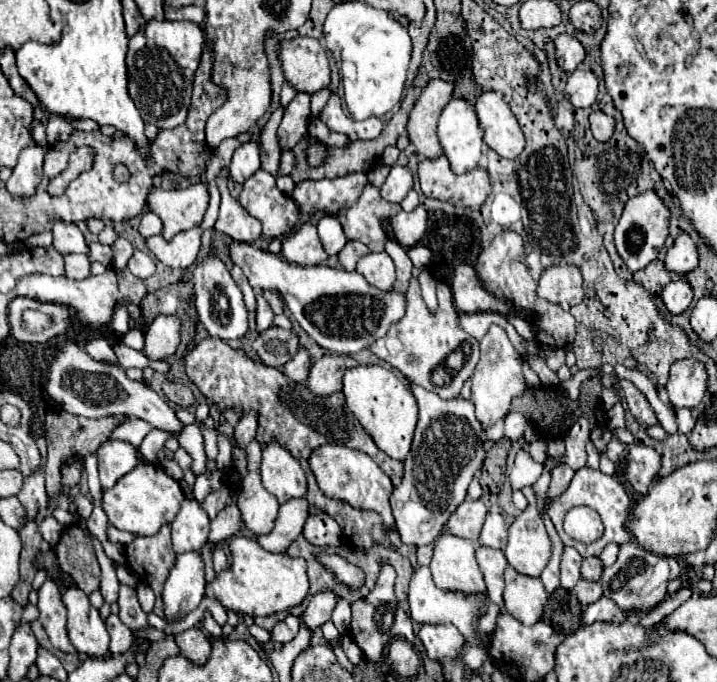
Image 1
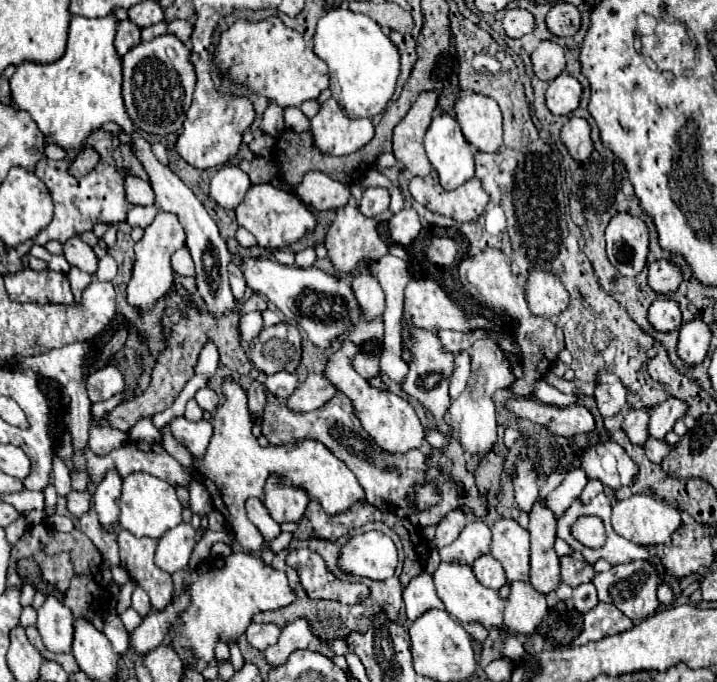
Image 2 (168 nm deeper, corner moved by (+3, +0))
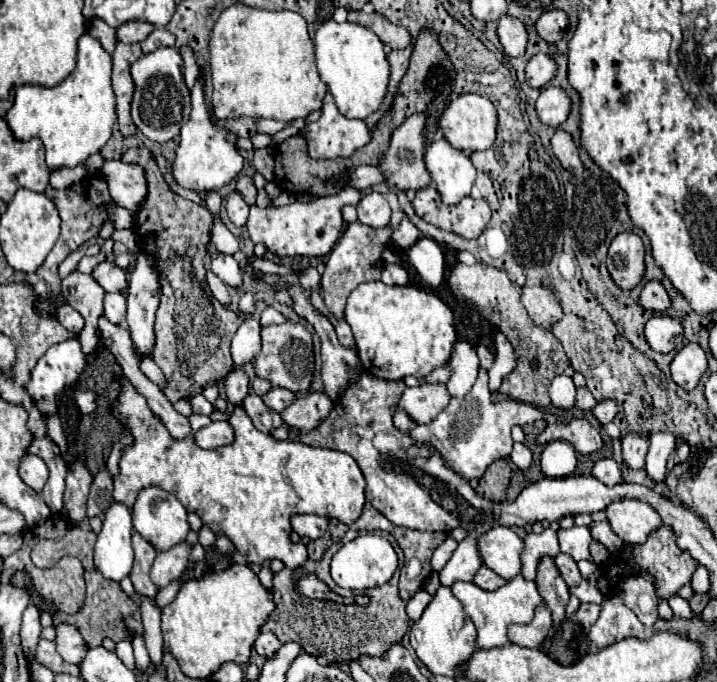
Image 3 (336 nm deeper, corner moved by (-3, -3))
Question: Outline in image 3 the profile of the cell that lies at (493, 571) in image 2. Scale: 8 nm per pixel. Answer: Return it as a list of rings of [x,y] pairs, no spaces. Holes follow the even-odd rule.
[[[480,566],[480,570],[478,570],[476,576],[474,576],[474,584],[480,586],[482,590],[496,590],[496,588],[500,588],[502,584],[506,584],[506,580],[502,580],[496,572],[490,572],[490,568]]]

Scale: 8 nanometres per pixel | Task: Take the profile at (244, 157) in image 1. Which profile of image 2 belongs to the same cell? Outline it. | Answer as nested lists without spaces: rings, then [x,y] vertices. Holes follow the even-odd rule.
[[[226,163],[210,183],[210,195],[214,201],[226,209],[234,209],[248,191],[250,177],[238,165]]]

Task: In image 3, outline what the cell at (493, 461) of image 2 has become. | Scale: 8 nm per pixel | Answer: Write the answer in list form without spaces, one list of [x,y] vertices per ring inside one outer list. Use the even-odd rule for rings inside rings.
[[[508,458],[492,462],[492,466],[488,466],[486,474],[480,480],[482,496],[502,502],[506,498],[506,488],[510,484],[510,476],[512,476],[512,462]]]

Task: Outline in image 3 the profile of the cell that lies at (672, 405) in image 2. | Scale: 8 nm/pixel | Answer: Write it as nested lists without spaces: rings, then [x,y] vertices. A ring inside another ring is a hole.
[[[658,432],[650,438],[650,448],[646,456],[646,474],[652,482],[662,484],[670,468],[674,468],[676,464],[674,444],[676,444],[676,438],[666,432]]]

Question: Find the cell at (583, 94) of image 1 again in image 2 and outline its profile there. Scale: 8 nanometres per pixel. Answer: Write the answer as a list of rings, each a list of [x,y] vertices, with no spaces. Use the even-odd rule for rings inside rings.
[[[564,71],[550,83],[546,91],[546,105],[554,115],[570,115],[580,105],[582,91],[582,83]]]

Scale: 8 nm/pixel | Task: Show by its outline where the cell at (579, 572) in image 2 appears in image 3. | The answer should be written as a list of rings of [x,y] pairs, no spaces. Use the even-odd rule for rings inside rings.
[[[560,552],[558,556],[554,556],[554,564],[556,564],[560,576],[564,578],[564,582],[566,582],[568,586],[574,586],[574,584],[578,584],[578,580],[582,580],[580,570],[578,570],[576,562],[570,560],[570,556],[566,556],[566,554]]]

